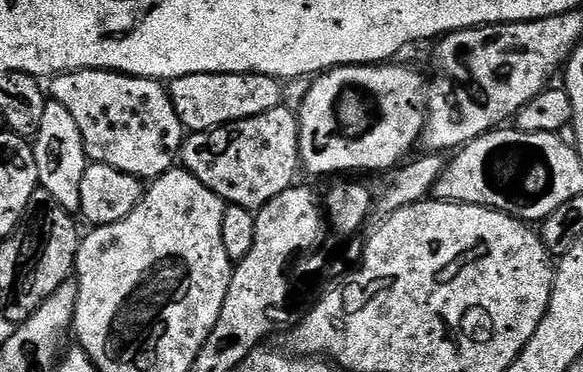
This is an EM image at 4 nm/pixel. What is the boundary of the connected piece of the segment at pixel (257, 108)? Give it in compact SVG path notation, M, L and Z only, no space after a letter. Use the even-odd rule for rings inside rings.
M195 73L173 77L167 90L185 130L205 133L207 129L217 129L254 115L266 115L266 111L274 111L274 107L285 100L280 85L277 78L261 73Z

